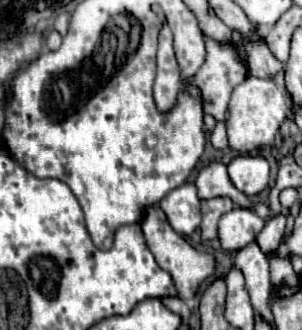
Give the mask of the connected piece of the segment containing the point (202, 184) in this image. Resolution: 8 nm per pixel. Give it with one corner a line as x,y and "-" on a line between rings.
210,163
204,169
200,169
198,177
196,177
196,187
198,187
198,197
200,199
214,199
214,197
230,197
236,205
240,207
254,207
258,211
258,215
266,217
268,207
264,205
264,209
260,205
254,205
242,191
238,191
226,171
224,163

